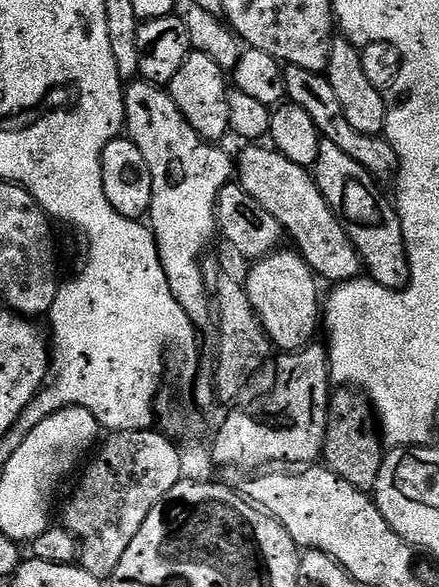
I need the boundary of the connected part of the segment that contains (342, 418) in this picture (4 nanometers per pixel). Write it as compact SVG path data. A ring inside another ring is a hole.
M338 387L331 392L326 412L326 441L322 444L322 457L325 468L333 471L340 479L352 483L352 487L363 491L373 490L382 470L384 442L374 407L361 389Z

